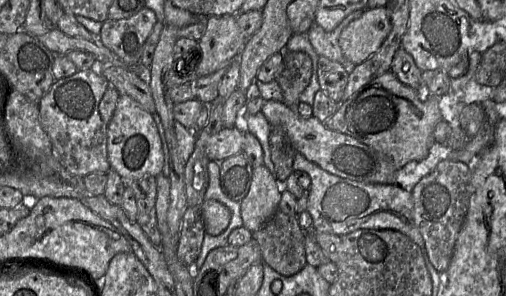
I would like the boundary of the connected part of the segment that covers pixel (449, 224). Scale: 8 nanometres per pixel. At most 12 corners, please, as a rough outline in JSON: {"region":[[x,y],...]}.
{"region":[[442,160],[411,191],[431,264],[449,268],[472,164]]}

